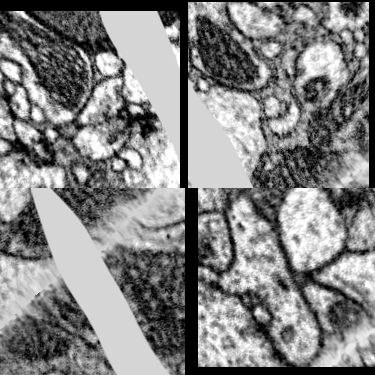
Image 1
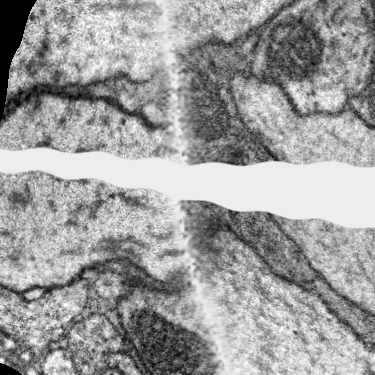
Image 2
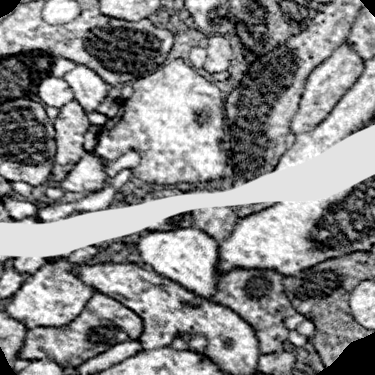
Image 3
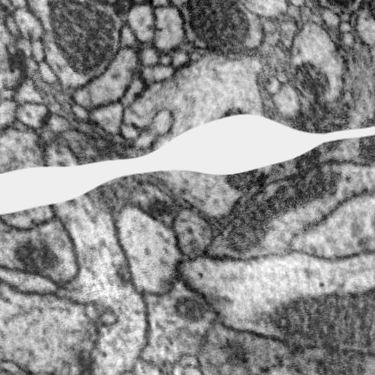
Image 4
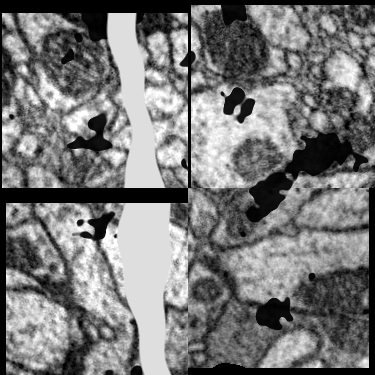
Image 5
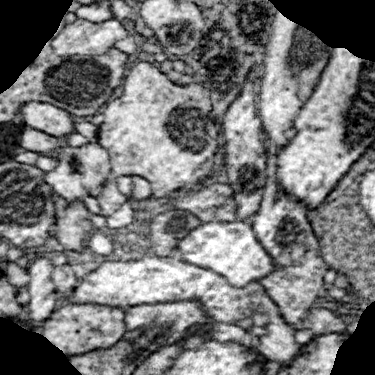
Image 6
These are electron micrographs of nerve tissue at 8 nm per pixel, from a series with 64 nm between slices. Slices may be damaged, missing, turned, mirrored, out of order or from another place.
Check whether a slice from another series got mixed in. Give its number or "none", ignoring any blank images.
2

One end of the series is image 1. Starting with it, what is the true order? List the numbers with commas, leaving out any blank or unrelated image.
1, 3, 4, 5, 6

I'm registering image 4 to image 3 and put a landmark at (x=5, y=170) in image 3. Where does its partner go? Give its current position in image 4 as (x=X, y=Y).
(x=50, y=56)

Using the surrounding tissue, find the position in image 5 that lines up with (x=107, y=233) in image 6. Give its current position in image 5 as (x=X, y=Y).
(x=93, y=158)

